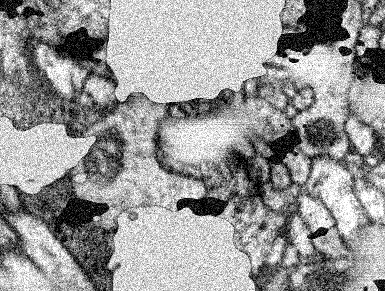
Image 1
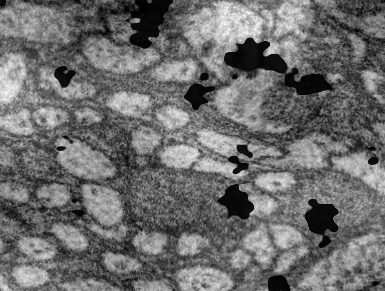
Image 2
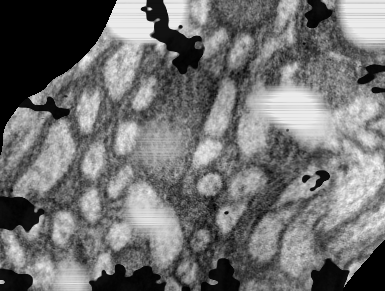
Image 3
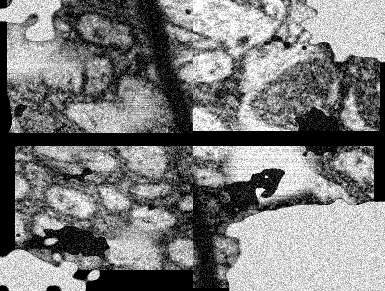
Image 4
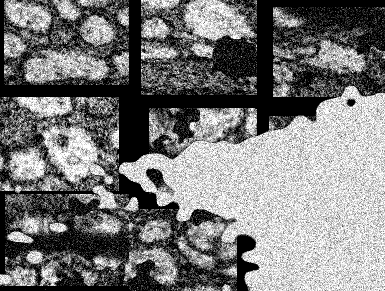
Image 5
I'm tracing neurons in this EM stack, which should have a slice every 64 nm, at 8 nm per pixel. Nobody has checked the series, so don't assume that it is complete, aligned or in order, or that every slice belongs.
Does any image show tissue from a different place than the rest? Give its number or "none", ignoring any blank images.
1

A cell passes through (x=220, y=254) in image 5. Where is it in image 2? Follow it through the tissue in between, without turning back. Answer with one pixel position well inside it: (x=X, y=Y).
(x=285, y=237)

